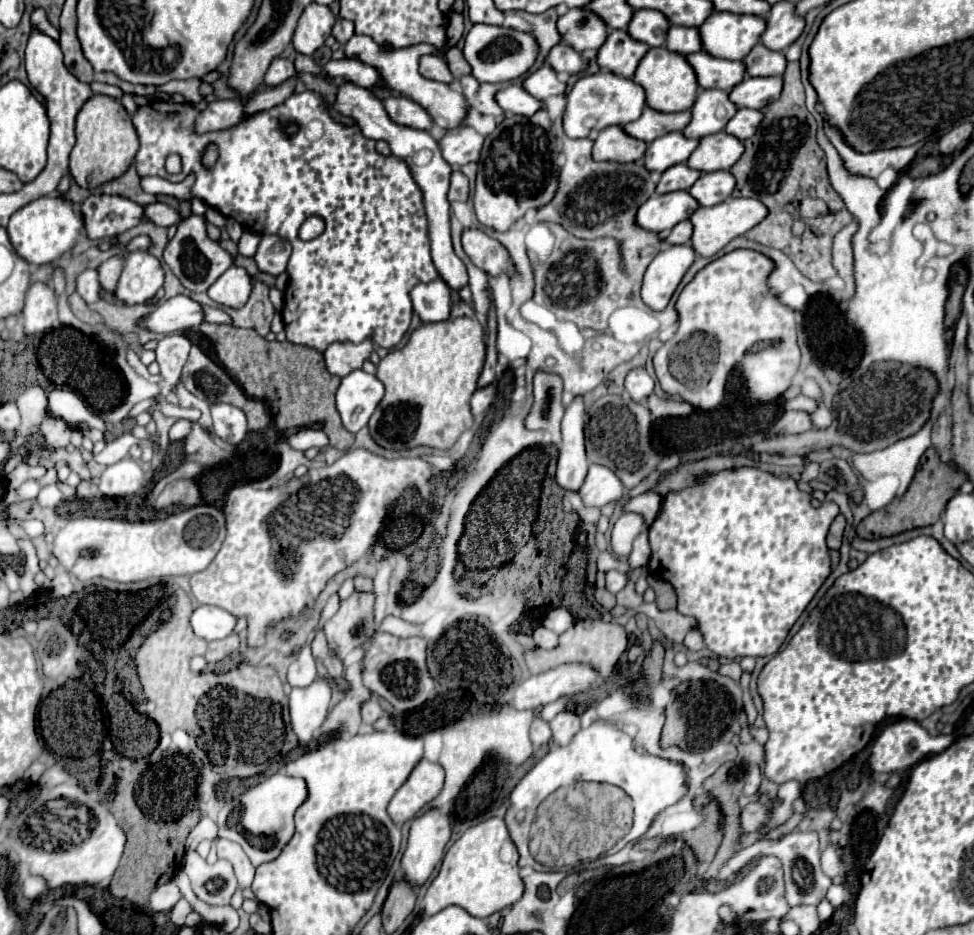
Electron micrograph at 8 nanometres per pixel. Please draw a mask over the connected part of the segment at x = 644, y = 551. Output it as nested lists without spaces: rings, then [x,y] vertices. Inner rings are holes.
[[[646,530],[646,532],[642,532],[642,534],[638,534],[634,542],[638,542],[638,544],[634,546],[634,570],[636,570],[636,568],[640,568],[640,566],[648,564],[648,560],[650,560],[650,544],[648,544],[648,530]]]

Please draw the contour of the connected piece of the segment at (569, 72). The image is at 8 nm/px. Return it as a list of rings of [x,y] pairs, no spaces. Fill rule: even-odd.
[[[560,42],[556,44],[550,54],[546,56],[546,62],[558,72],[558,74],[566,74],[566,76],[574,76],[580,74],[588,68],[588,60],[576,52],[574,48],[570,48],[570,44]]]

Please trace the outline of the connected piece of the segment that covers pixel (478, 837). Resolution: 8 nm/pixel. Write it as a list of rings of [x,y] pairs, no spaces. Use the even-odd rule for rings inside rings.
[[[490,818],[468,828],[446,852],[440,872],[424,896],[424,914],[434,916],[454,904],[476,918],[488,918],[494,912],[512,906],[524,894],[524,880],[518,874],[518,858],[518,848],[502,818]]]

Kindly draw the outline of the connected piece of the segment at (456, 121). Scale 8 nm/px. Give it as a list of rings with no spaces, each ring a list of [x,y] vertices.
[[[450,12],[448,14],[448,22],[446,25],[446,44],[442,48],[434,48],[434,46],[408,46],[408,48],[400,48],[400,50],[392,50],[392,52],[386,52],[382,50],[374,40],[370,40],[370,36],[362,36],[362,34],[354,34],[346,44],[344,44],[344,52],[348,58],[356,58],[356,60],[362,60],[374,68],[380,70],[382,74],[382,80],[386,82],[386,86],[396,92],[396,94],[402,94],[402,96],[408,96],[412,98],[414,102],[418,102],[430,116],[432,120],[444,128],[444,130],[454,130],[458,126],[462,126],[466,122],[466,114],[468,114],[468,102],[466,98],[456,92],[454,88],[450,88],[448,84],[442,84],[442,82],[430,82],[430,80],[424,80],[418,72],[418,60],[422,54],[438,54],[438,56],[446,56],[446,52],[458,44],[458,40],[462,38],[464,34],[464,18],[462,14],[456,14],[456,12]]]

